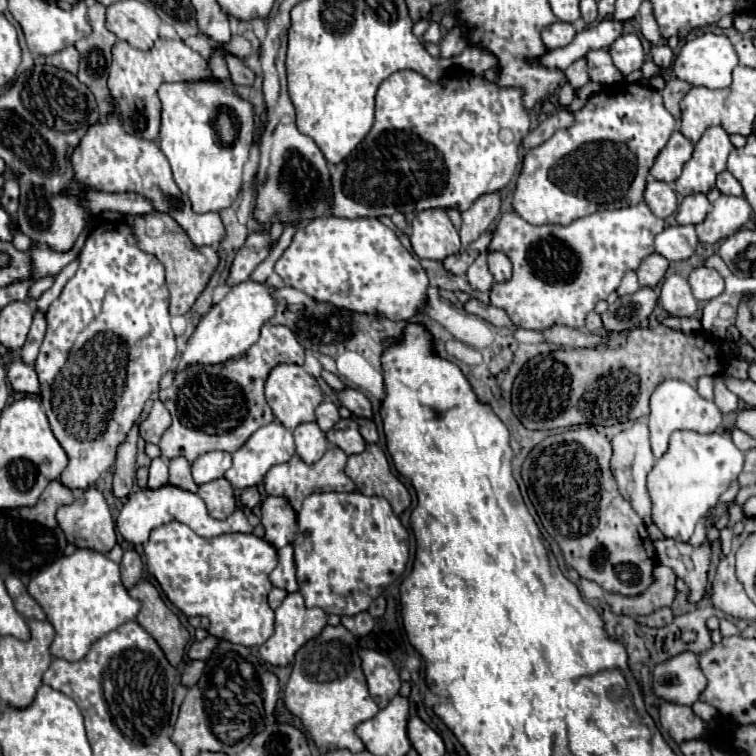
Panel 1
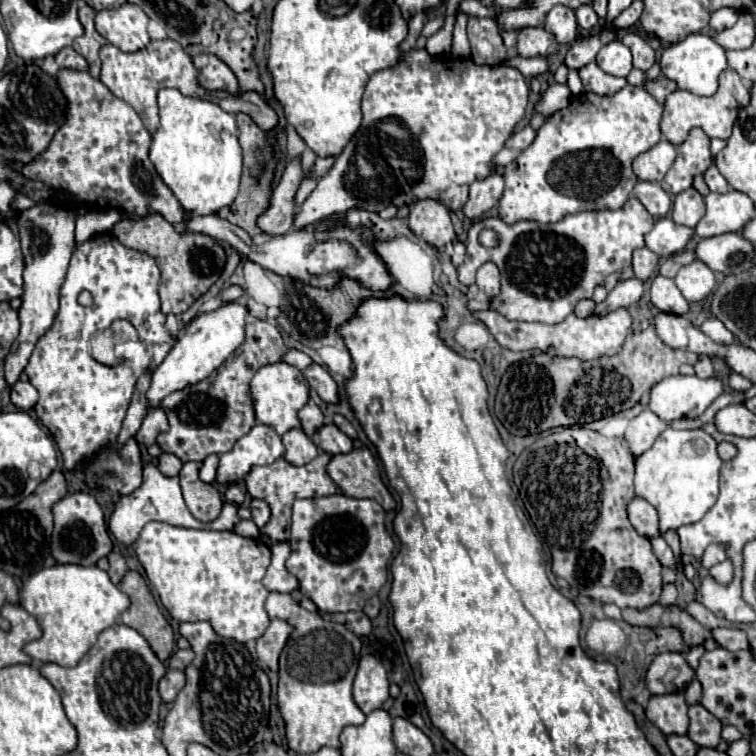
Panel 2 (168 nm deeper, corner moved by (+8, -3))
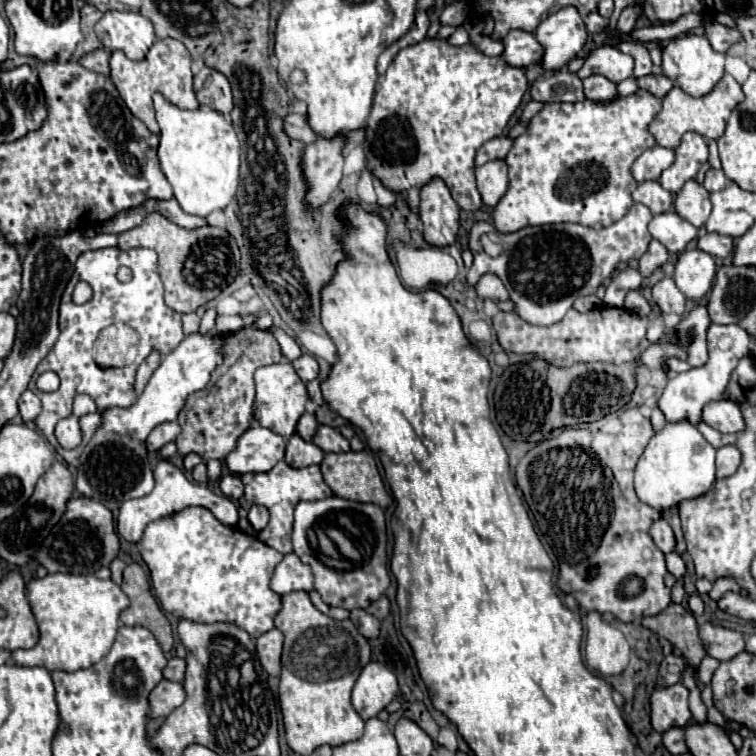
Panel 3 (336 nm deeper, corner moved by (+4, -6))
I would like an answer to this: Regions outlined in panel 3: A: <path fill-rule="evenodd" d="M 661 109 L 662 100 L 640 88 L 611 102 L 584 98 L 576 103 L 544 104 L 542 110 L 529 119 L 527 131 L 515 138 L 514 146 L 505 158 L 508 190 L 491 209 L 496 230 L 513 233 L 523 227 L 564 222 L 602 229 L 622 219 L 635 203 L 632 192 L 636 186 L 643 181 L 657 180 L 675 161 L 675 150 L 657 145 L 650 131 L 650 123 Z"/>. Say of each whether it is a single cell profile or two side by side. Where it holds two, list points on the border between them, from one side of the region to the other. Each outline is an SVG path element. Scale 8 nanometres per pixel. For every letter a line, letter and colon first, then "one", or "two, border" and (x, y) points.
A: two, border (656, 144), (650, 146), (630, 167), (631, 174), (638, 183)

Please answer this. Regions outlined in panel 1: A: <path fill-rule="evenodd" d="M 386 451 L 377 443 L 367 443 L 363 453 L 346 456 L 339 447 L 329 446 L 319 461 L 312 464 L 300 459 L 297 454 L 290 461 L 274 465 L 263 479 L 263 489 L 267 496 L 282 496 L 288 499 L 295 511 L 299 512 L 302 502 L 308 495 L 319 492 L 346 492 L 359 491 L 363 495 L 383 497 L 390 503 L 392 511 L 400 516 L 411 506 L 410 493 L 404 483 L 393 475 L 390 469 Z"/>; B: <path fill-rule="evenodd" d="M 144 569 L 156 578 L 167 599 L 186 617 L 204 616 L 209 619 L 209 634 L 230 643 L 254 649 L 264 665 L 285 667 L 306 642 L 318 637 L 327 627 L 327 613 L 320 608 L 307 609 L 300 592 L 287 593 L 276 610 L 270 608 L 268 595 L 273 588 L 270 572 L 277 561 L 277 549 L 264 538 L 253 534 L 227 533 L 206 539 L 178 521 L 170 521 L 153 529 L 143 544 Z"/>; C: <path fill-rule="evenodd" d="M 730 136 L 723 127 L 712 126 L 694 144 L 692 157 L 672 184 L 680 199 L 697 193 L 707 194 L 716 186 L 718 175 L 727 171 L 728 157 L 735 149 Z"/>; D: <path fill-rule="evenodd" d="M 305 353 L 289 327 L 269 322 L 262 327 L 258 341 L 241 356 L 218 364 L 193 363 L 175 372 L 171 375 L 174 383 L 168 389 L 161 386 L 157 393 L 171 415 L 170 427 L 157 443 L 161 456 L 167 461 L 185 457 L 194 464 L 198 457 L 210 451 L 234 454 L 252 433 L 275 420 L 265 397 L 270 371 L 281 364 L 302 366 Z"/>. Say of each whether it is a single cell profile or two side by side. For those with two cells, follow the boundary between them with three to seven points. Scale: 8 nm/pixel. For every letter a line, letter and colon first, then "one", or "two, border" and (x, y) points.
A: two, border (348, 456), (344, 471), (357, 489)
B: two, border (275, 610), (273, 633), (254, 649)
C: one
D: one

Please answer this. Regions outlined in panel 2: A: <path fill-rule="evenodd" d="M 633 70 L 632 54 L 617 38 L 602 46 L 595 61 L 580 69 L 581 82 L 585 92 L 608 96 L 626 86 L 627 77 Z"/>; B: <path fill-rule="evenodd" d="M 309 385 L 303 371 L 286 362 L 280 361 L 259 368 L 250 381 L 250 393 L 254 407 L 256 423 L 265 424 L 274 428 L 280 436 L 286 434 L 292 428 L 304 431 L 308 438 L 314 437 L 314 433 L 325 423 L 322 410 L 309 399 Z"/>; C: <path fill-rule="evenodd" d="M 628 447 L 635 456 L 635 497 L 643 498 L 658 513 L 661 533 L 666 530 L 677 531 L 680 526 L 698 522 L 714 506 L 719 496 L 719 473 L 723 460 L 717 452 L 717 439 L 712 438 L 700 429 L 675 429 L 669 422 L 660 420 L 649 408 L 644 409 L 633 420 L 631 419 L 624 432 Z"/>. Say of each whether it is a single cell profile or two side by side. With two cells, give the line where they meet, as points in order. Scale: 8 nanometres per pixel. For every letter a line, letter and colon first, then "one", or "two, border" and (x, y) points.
A: two, border (595, 61), (606, 72), (626, 77)
B: two, border (309, 399), (297, 412), (300, 426)
C: two, border (669, 426), (657, 436), (650, 447), (635, 457)

